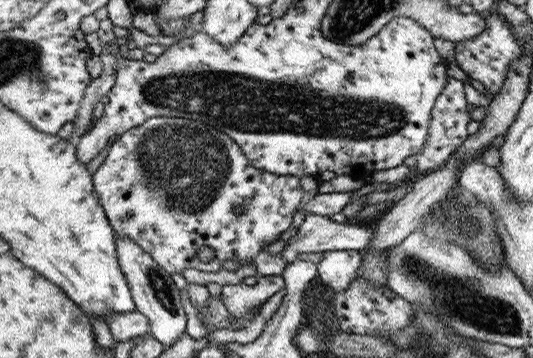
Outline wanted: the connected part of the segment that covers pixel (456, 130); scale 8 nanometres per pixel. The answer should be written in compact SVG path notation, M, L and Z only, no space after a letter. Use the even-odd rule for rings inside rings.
M446 76L446 84L435 98L430 111L429 127L427 127L427 134L429 135L427 135L423 145L414 153L417 171L424 171L426 174L437 169L450 156L450 153L468 137L466 128L471 120L469 113L465 110L464 91L462 82Z

